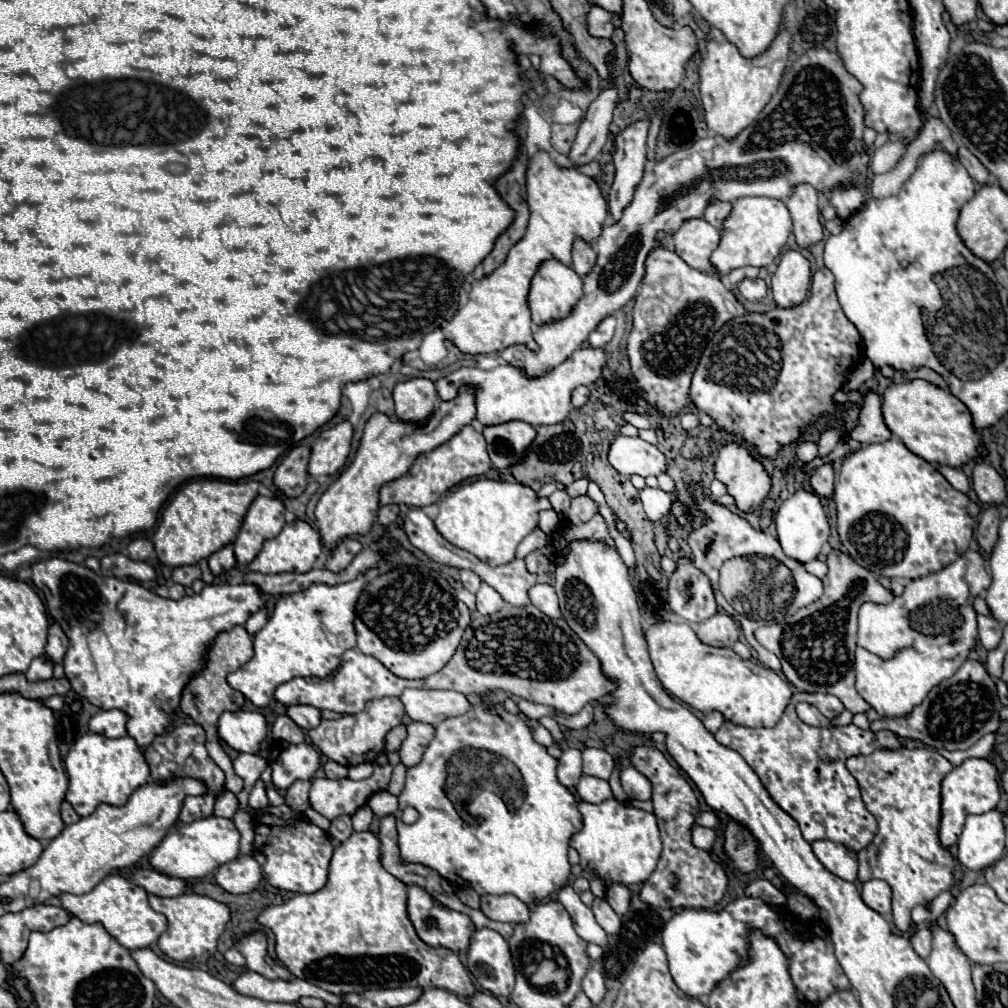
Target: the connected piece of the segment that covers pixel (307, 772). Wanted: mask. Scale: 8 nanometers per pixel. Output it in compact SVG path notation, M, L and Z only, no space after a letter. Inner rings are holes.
M274 742L270 750L272 784L278 790L286 790L296 780L312 780L320 768L320 754L308 742L288 744Z

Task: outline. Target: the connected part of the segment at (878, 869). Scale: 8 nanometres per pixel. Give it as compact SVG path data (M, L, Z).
M900 748L900 750L876 750L870 756L850 756L846 760L846 768L856 778L862 800L868 808L868 812L878 822L878 832L872 838L872 842L858 852L858 880L868 882L872 878L886 880L892 888L892 922L896 932L908 934L912 930L912 918L910 912L918 904L930 904L940 892L950 890L954 880L954 856L948 848L942 846L938 828L940 828L940 814L942 814L942 798L940 798L940 784L942 778L952 770L952 764L930 748Z

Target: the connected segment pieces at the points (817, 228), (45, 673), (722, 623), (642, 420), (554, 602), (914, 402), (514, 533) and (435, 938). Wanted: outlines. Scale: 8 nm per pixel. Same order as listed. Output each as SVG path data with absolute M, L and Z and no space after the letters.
M798 184L792 190L792 196L786 200L794 222L794 236L800 248L808 248L814 242L822 240L824 228L820 224L818 194L810 184Z
M42 654L36 660L32 660L30 668L26 670L26 676L28 676L28 680L48 680L48 678L52 678L52 670L54 670L52 660L48 660L48 656Z
M718 612L712 618L696 624L694 632L704 644L708 644L708 646L722 646L722 648L732 648L734 642L738 640L738 636L740 636L738 626L724 612Z
M624 412L624 420L636 428L650 428L650 422L646 416L642 414L634 414L634 412Z
M534 584L528 594L530 594L530 602L540 612L544 612L550 618L558 618L560 616L558 598L556 598L556 592L554 592L554 588L550 584Z
M916 378L912 382L890 384L882 398L882 414L888 430L896 434L910 452L928 460L930 464L940 462L960 468L984 452L980 434L972 426L968 408L956 396L936 388L936 384L928 384L926 380Z
M478 478L460 484L454 492L440 500L440 512L434 520L438 532L454 546L472 552L480 560L500 566L508 564L516 556L518 544L538 526L538 514L552 510L548 498L540 498L536 490L516 482L496 482Z
M410 886L408 888L408 918L410 922L414 924L414 930L416 934L420 936L422 942L426 942L428 946L442 946L442 948L448 948L452 952L464 952L468 950L468 944L470 944L470 938L472 938L472 932L476 930L470 916L468 914L462 914L462 912L454 912L446 906L442 906L438 900L434 900L424 888L420 886Z

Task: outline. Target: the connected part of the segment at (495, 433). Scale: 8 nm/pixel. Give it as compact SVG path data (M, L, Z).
M512 420L496 426L484 426L482 434L488 442L488 454L492 464L502 470L522 458L524 450L536 436L536 430L530 424Z

